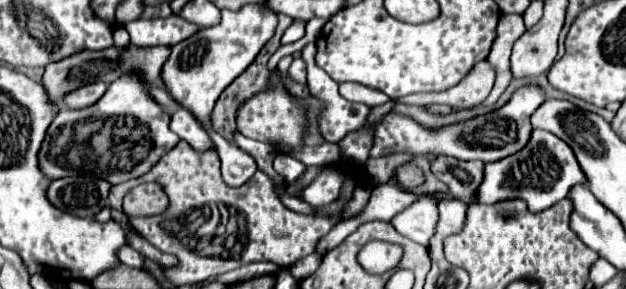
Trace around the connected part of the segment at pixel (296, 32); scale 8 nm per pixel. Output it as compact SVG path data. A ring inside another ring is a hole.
M294 21L294 23L284 31L284 35L282 35L282 43L292 43L292 41L300 39L300 37L304 35L304 27L306 27L304 21Z

